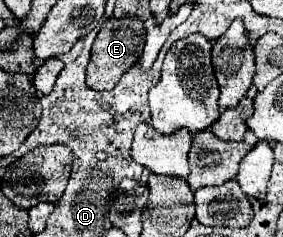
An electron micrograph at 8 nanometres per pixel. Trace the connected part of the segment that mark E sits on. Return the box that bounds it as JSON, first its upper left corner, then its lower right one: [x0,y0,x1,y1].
[87,18,145,90]

